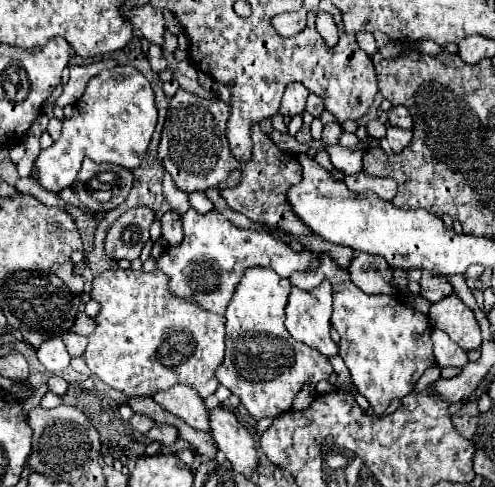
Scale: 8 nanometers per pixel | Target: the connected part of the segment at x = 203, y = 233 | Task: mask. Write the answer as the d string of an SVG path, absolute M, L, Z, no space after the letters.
M190 208L182 216L182 228L184 240L176 246L166 246L156 262L156 270L168 276L168 290L174 298L190 300L218 316L224 316L224 310L248 268L262 266L274 270L282 278L290 278L292 272L314 268L314 264L318 262L318 256L314 252L294 252L288 244L268 234L236 228L216 210L200 214Z

